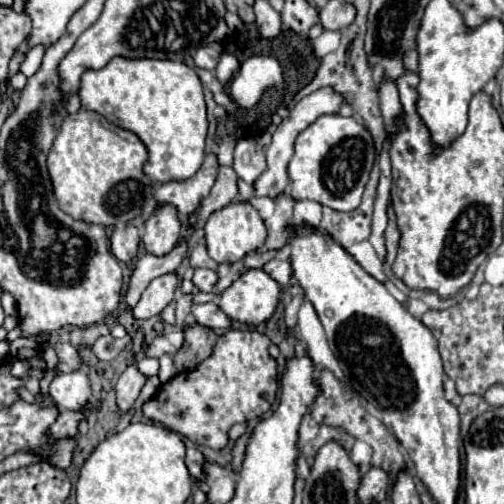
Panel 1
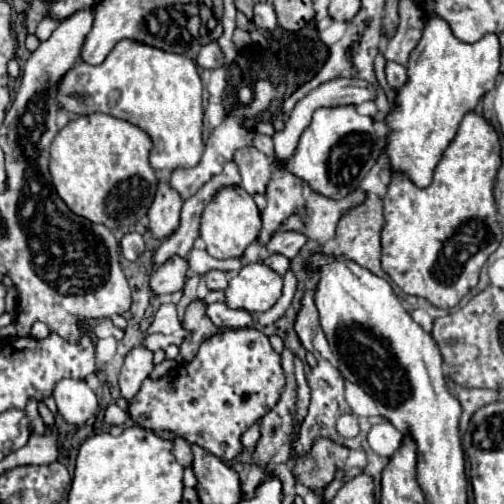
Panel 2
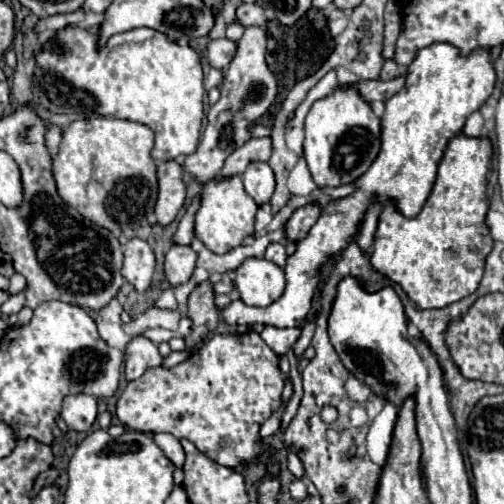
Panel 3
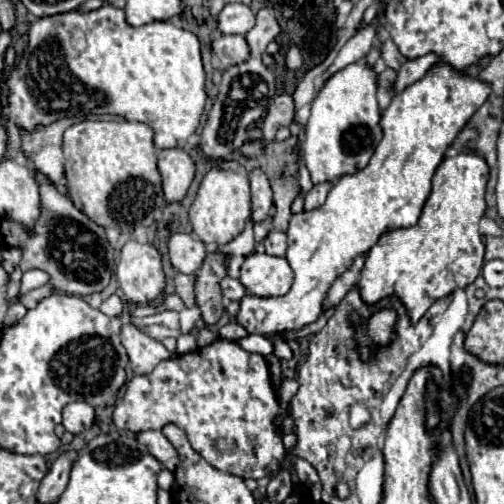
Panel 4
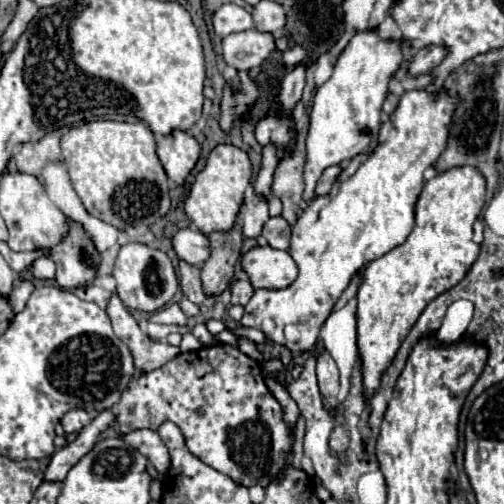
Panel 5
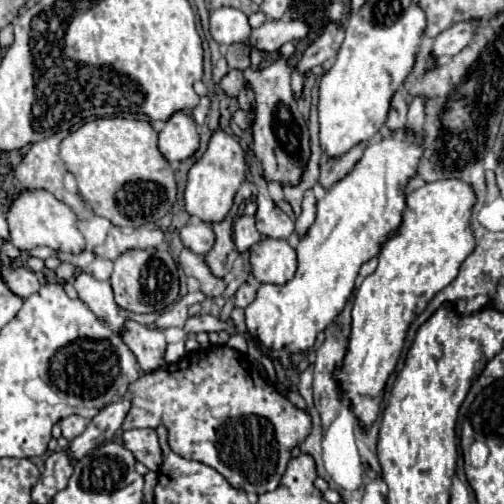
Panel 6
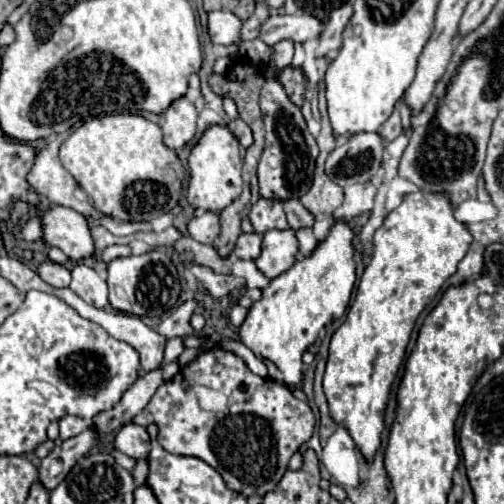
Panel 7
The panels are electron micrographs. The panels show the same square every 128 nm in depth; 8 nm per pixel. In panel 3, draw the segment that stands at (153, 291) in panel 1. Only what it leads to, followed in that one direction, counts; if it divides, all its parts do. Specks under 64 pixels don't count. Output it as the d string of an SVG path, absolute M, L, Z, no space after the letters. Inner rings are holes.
M174 244L166 252L166 262L164 262L164 272L166 272L168 282L172 286L188 282L190 276L192 276L192 272L194 272L196 258L198 258L198 254L192 250L192 246Z

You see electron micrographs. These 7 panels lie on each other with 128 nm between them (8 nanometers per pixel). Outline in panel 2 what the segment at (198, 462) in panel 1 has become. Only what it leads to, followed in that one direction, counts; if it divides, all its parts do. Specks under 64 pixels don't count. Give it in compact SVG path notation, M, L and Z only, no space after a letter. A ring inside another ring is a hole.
M174 438L172 444L174 444L174 448L172 448L174 458L176 458L184 468L192 466L192 450L190 450L190 444L188 444L186 440L182 440L182 438Z

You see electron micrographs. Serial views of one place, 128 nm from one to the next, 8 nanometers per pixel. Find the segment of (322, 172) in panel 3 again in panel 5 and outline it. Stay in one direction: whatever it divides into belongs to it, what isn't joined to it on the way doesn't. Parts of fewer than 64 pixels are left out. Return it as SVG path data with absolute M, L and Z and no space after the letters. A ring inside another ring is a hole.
M378 28L358 30L348 46L342 50L332 76L316 90L312 112L310 112L310 132L308 132L308 162L304 168L306 188L304 200L314 198L314 186L320 174L334 164L352 160L360 152L372 152L378 144L380 112L384 98L388 94L388 82L402 66L402 42L382 38Z

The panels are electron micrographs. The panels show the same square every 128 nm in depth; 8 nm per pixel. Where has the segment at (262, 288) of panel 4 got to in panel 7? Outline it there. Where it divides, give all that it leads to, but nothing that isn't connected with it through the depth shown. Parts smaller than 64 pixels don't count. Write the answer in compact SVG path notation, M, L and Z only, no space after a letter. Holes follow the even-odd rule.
M292 228L268 230L262 238L262 254L254 262L264 276L276 278L288 268L292 268L296 256L298 256L298 240Z

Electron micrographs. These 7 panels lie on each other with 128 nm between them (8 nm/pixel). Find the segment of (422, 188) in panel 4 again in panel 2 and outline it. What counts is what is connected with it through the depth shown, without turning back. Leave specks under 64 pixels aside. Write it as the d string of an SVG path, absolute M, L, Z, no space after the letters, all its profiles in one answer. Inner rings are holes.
M428 18L424 34L408 58L406 84L396 92L394 108L390 108L384 118L384 124L388 126L384 150L390 158L390 172L404 174L418 188L426 188L432 182L434 168L446 146L456 136L462 118L494 88L500 72L498 68L498 36L488 34L480 42L464 44L452 36L444 20ZM210 304L208 308L208 316L210 320L218 326L218 328L246 328L246 326L252 326L254 322L254 316L252 312L244 310L244 308L230 308L228 304Z

